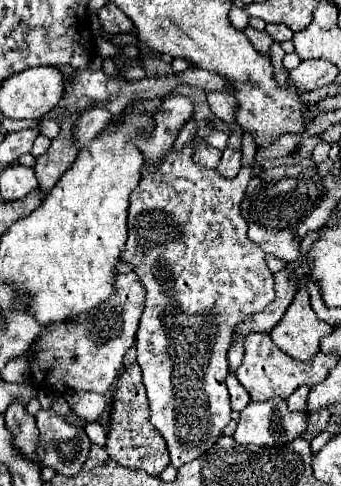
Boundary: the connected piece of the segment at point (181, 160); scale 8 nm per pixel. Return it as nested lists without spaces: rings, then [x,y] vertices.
[[[193,138],[189,140],[181,150],[177,148],[169,148],[165,158],[157,164],[157,166],[149,166],[145,164],[141,168],[141,182],[139,186],[133,190],[131,194],[131,206],[129,206],[129,238],[127,238],[127,250],[123,252],[123,262],[129,262],[135,270],[135,274],[139,276],[141,284],[147,288],[147,302],[145,302],[145,310],[141,316],[141,324],[137,330],[137,362],[143,370],[143,384],[147,388],[147,398],[149,398],[149,406],[151,406],[151,424],[161,432],[161,436],[165,438],[167,446],[169,446],[169,456],[171,456],[171,466],[175,470],[179,470],[183,464],[191,462],[193,458],[199,458],[201,454],[205,454],[219,438],[221,430],[231,422],[231,406],[229,406],[229,394],[227,394],[227,386],[225,386],[225,376],[229,374],[229,362],[227,362],[227,350],[229,350],[229,342],[233,336],[233,330],[245,322],[249,316],[253,316],[255,312],[265,310],[273,298],[275,298],[275,290],[273,290],[273,272],[267,268],[265,264],[265,252],[253,244],[247,238],[247,220],[241,216],[241,200],[245,196],[247,184],[251,180],[251,170],[241,168],[239,174],[231,180],[219,176],[217,170],[207,170],[199,164],[193,162],[193,150],[199,144],[208,143],[207,138]]]

